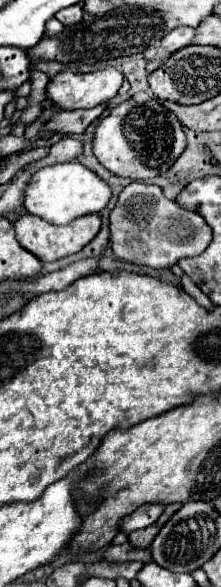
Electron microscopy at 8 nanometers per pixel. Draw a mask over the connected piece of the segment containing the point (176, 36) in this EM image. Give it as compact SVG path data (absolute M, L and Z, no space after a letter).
M177 26L175 30L171 30L171 32L159 42L159 46L165 48L167 52L177 52L177 50L181 50L181 48L185 48L185 46L191 44L193 34L195 34L195 28Z

